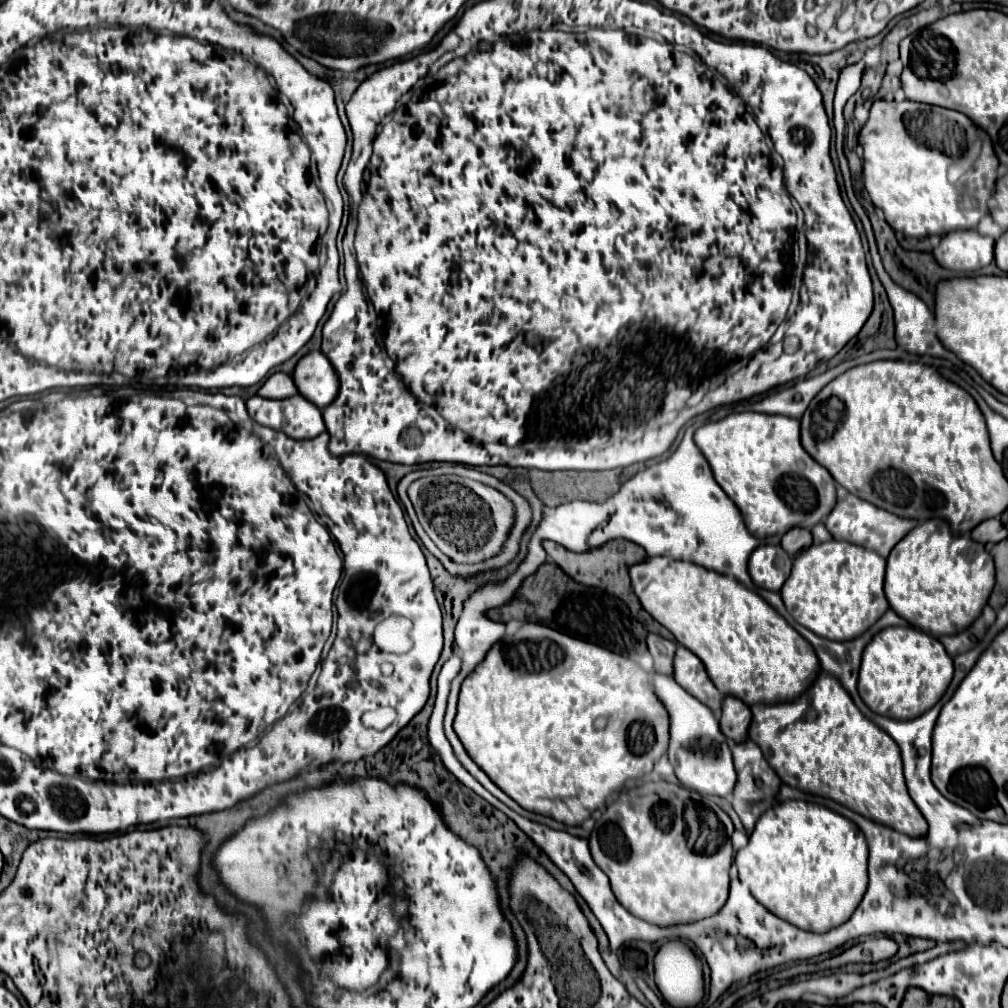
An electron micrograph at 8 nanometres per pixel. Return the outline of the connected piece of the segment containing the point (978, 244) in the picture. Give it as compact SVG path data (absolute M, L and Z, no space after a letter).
M976 230L948 232L932 254L946 270L976 272L994 260L994 238L982 236Z

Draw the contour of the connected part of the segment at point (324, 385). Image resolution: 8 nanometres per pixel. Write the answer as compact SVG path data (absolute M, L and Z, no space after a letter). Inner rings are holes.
M310 352L296 364L294 382L300 394L322 410L338 396L338 376L322 352Z

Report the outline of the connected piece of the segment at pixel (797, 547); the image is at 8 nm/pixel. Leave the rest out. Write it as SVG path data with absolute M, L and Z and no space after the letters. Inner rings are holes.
M792 528L782 536L782 548L790 552L790 556L796 556L800 550L808 548L812 544L812 534L806 528Z

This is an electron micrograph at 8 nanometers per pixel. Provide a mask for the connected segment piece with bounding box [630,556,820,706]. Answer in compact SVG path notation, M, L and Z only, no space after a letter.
M654 556L630 566L630 580L642 608L704 662L710 680L724 696L736 696L748 706L792 700L820 670L810 642L734 576Z

